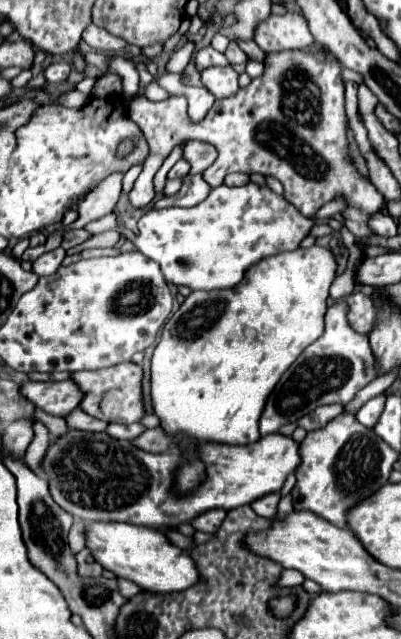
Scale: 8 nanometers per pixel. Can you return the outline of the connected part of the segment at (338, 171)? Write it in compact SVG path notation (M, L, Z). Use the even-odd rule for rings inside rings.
M302 50L268 54L264 74L254 78L250 86L240 88L236 96L216 100L206 118L198 124L188 120L184 96L168 96L160 102L136 96L130 102L130 118L140 126L150 146L150 156L128 194L132 208L146 208L154 200L152 178L178 140L198 138L214 144L218 150L214 166L204 170L204 180L212 188L220 186L230 172L270 174L282 182L284 198L306 218L314 218L322 204L332 198L344 196L348 202L344 212L348 230L358 240L370 238L372 232L368 228L368 218L382 208L384 196L356 170L346 140L340 62L332 54L324 54L326 62L318 62Z

